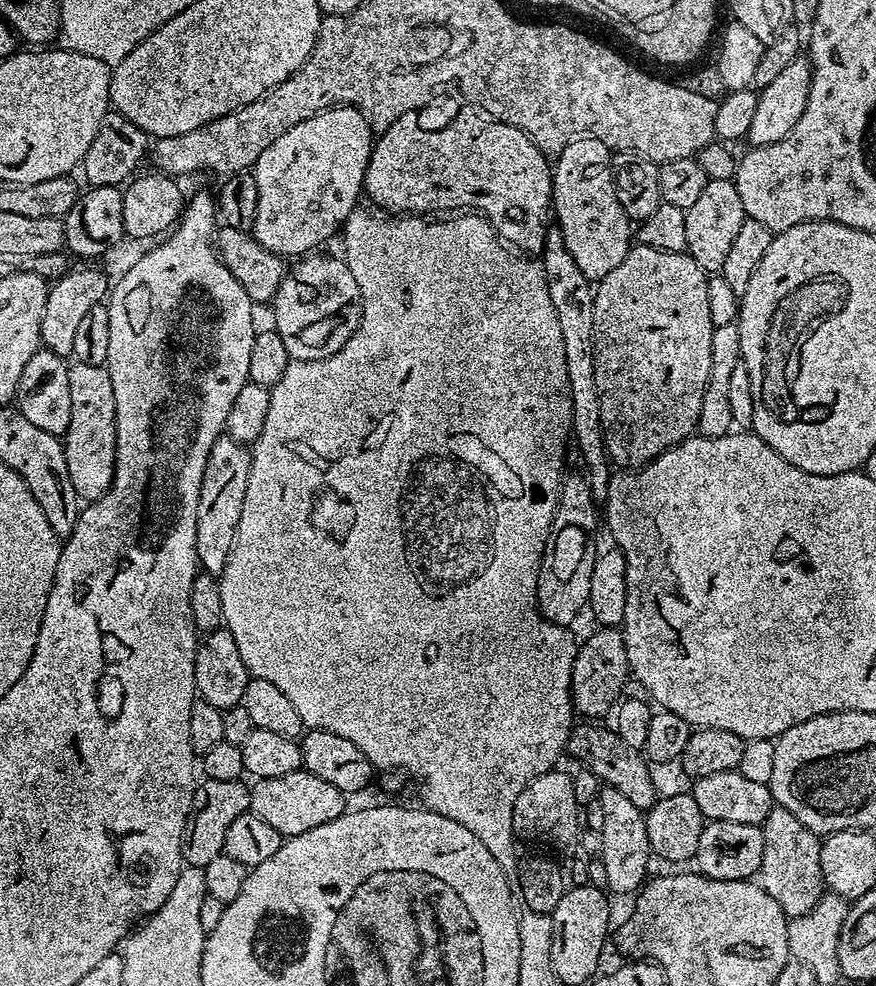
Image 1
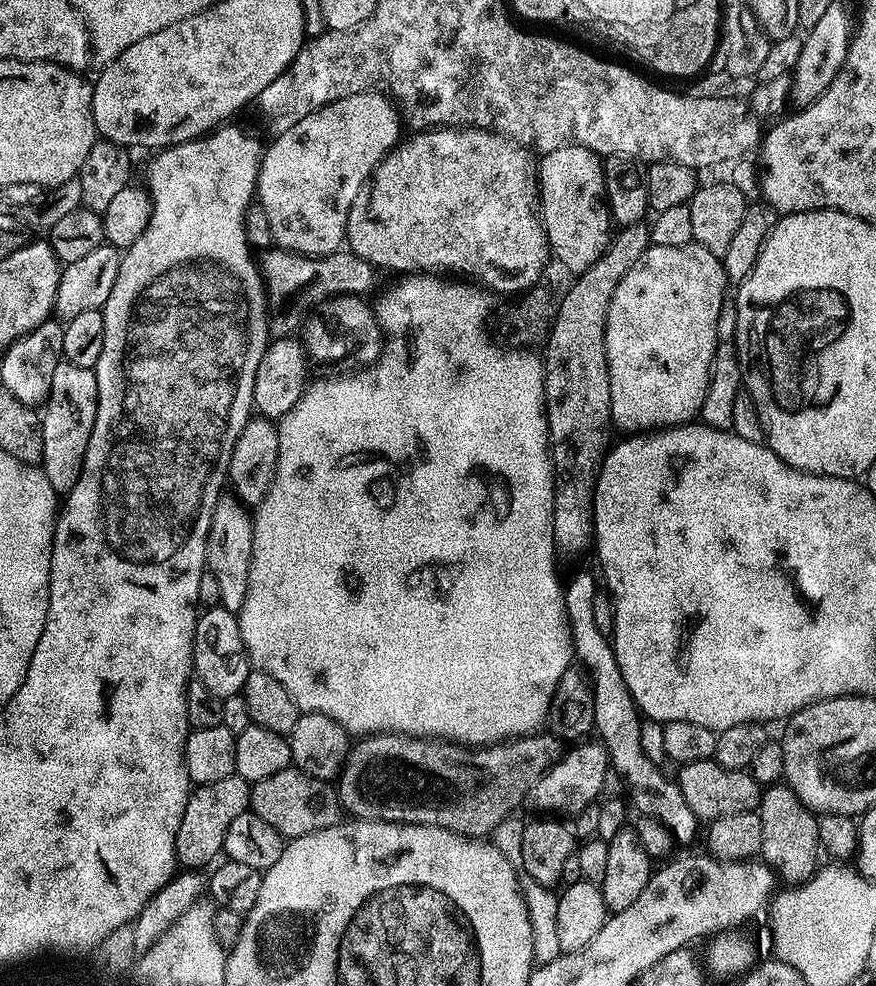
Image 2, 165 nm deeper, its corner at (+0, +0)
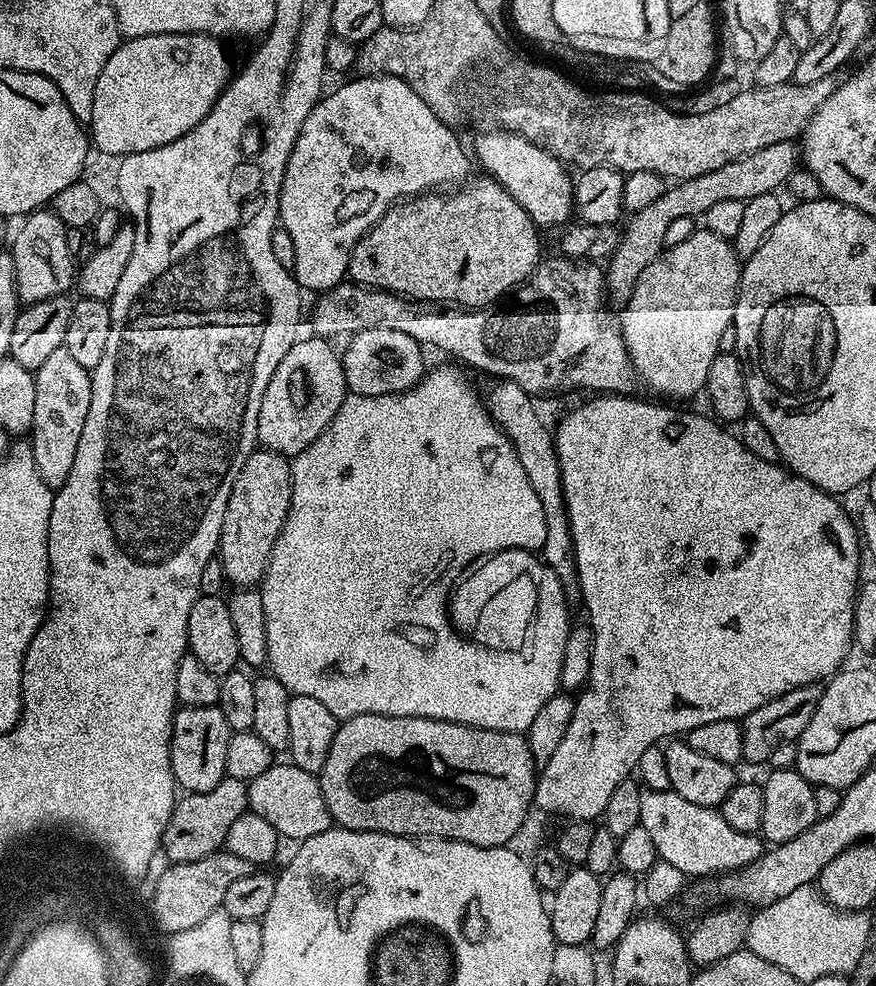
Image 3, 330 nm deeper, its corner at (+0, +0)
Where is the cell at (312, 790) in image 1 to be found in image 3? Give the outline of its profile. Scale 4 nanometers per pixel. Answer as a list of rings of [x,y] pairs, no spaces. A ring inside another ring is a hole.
[[[273,762],[266,774],[258,774],[258,778],[247,781],[247,786],[248,811],[258,814],[258,818],[266,818],[266,822],[270,822],[285,841],[314,838],[314,834],[322,834],[333,827],[334,821],[326,806],[317,773],[302,770],[291,762]]]

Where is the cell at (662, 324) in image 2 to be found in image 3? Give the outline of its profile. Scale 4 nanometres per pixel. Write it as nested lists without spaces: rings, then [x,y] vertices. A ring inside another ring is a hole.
[[[703,230],[692,232],[690,238],[686,238],[686,242],[678,242],[678,246],[665,248],[658,258],[654,258],[654,262],[650,262],[650,266],[646,266],[646,270],[642,270],[642,274],[638,278],[638,286],[634,286],[628,303],[623,305],[621,312],[624,313],[619,313],[618,319],[620,333],[626,342],[626,350],[631,354],[632,365],[636,367],[637,377],[643,383],[645,380],[654,391],[661,392],[664,396],[673,396],[676,400],[684,400],[687,396],[694,395],[695,392],[698,392],[698,394],[704,392],[706,374],[710,374],[710,362],[714,362],[716,353],[720,351],[718,341],[722,338],[722,330],[732,327],[732,315],[736,313],[736,289],[740,287],[741,271],[741,261],[737,260],[736,250],[731,243],[718,238],[718,234],[710,234]]]

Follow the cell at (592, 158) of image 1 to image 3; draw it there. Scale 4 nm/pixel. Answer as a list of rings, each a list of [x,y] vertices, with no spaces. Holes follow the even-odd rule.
[[[484,130],[476,140],[476,156],[485,173],[509,192],[530,214],[537,229],[556,228],[567,225],[573,219],[572,206],[573,177],[568,177],[565,161],[551,156],[546,150],[534,146],[526,138],[503,130]]]

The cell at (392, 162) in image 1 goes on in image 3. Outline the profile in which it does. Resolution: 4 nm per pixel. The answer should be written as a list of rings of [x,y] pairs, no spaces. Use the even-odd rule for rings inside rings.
[[[487,174],[473,175],[463,186],[457,187],[453,196],[444,196],[448,194],[421,194],[413,196],[401,203],[393,204],[392,208],[384,215],[369,232],[364,235],[354,246],[350,266],[348,267],[347,279],[354,284],[362,284],[366,288],[381,288],[383,292],[396,292],[399,296],[406,296],[409,300],[431,300],[435,303],[445,306],[459,306],[462,308],[482,308],[485,304],[492,304],[499,300],[501,296],[507,296],[509,292],[520,287],[533,272],[536,271],[536,265],[541,263],[540,256],[540,238],[536,223],[514,202],[506,189],[499,182],[492,179]]]

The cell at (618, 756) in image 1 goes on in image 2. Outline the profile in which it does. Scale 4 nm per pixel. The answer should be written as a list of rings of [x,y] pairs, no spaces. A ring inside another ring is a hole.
[[[402,732],[365,735],[351,745],[338,775],[340,807],[358,820],[385,820],[388,824],[438,826],[459,836],[488,838],[492,831],[513,815],[545,772],[560,759],[561,741],[551,734],[529,734],[505,738],[495,744],[469,746],[427,736],[407,736]]]

